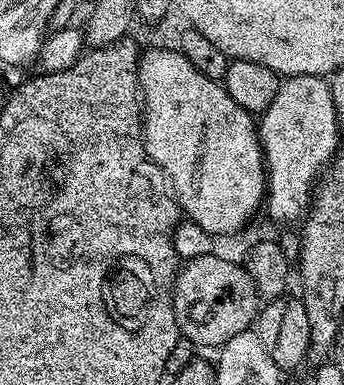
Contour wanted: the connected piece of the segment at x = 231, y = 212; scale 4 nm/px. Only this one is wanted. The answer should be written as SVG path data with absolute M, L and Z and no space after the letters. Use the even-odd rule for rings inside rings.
M147 48L138 58L138 87L141 96L144 98L144 132L142 142L146 144L146 154L150 156L150 160L158 166L159 170L164 174L165 180L166 177L170 180L171 186L169 185L169 188L178 202L179 210L189 220L200 223L200 227L204 227L204 231L215 235L234 233L237 229L244 228L253 219L254 212L257 209L259 212L263 208L266 195L266 166L262 159L262 142L258 139L258 127L255 118L248 111L244 111L244 107L240 107L236 103L236 99L232 99L232 95L228 95L223 82L208 79L208 75L200 75L200 71L196 71L196 67L192 67L192 63L188 63L185 55L176 50Z

